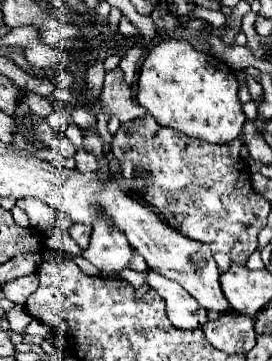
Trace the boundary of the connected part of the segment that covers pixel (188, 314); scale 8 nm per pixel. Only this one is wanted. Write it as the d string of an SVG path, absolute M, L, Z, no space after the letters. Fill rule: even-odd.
M148 271L146 283L156 289L156 293L166 301L166 315L176 329L194 331L206 323L204 309L200 309L200 305L196 305L196 299L188 297L188 293L184 293L176 281L170 281L156 271Z

